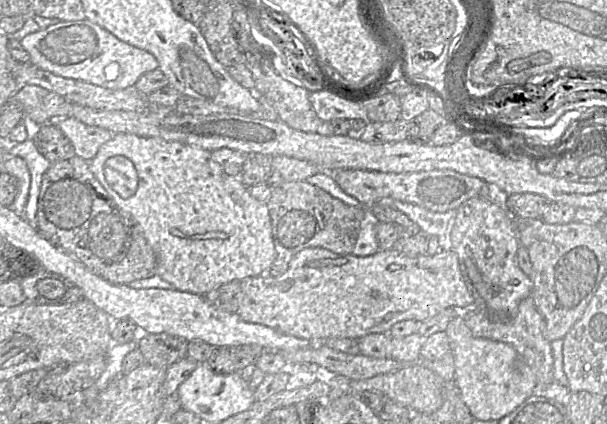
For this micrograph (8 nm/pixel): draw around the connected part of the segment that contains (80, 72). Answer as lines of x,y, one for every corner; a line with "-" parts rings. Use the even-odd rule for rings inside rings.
87,18
52,24
26,35
20,42
35,66
64,78
113,90
134,87
143,74
159,67
154,55
123,42

